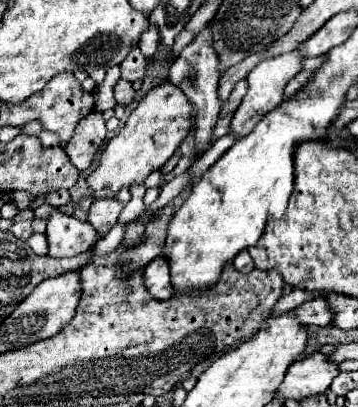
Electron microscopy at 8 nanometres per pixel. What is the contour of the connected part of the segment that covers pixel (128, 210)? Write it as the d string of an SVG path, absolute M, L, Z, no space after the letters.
M139 185L139 187L131 187L131 201L123 207L123 211L121 211L121 215L119 215L119 225L127 225L127 223L131 223L131 221L135 221L139 215L141 215L141 211L145 209L145 205L143 205L143 195L145 195L145 187L143 185Z

